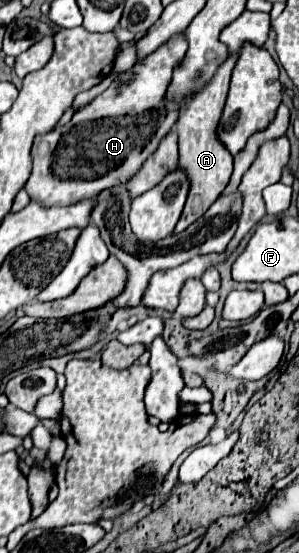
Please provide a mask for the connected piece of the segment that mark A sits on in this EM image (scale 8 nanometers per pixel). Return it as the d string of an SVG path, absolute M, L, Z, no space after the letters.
M231 54L227 58L227 62L219 68L219 74L215 74L215 82L209 82L183 110L183 114L179 114L177 120L177 134L179 134L179 154L181 154L181 168L185 170L187 178L189 178L189 196L183 208L183 214L177 222L175 232L185 230L189 224L193 224L223 192L223 188L229 182L231 176L231 166L233 166L233 156L227 150L227 146L219 140L217 136L217 126L223 114L223 106L225 106L225 98L227 98L227 88L229 88L229 78L231 78L231 70L237 62L237 54Z

